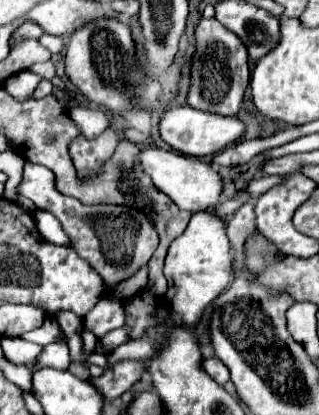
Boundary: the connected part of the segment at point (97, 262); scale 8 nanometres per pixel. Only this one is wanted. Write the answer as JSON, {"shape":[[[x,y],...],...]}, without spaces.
{"shape":[[[29,160],[23,166],[23,180],[17,186],[17,196],[25,196],[33,200],[37,208],[51,212],[63,224],[63,230],[69,234],[77,254],[97,270],[97,274],[109,288],[111,284],[115,284],[115,280],[131,276],[135,268],[141,268],[145,262],[149,262],[149,258],[157,250],[159,234],[155,232],[157,228],[147,214],[141,214],[135,208],[121,208],[111,204],[85,206],[75,198],[67,198],[55,190],[53,172]]]}

